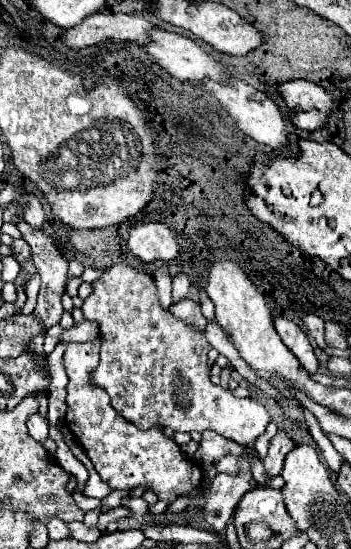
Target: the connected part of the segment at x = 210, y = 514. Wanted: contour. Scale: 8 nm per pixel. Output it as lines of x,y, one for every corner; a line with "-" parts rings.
244,447
246,453
238,457
238,473
218,473
208,487
204,503
204,519
212,525
214,531
226,533
226,525
234,513
236,503
244,493
250,491
252,481
252,459
260,459
254,447

